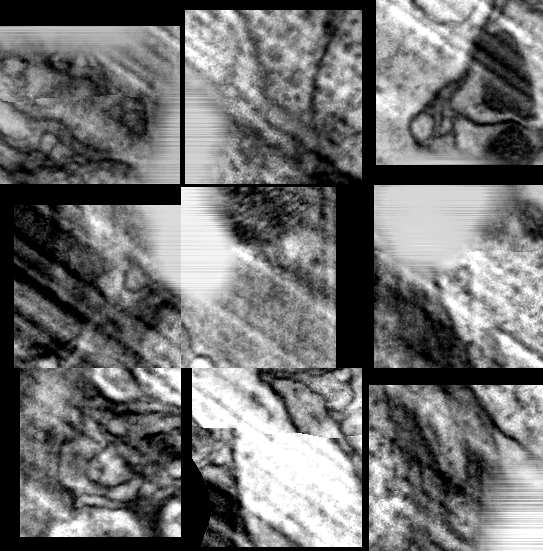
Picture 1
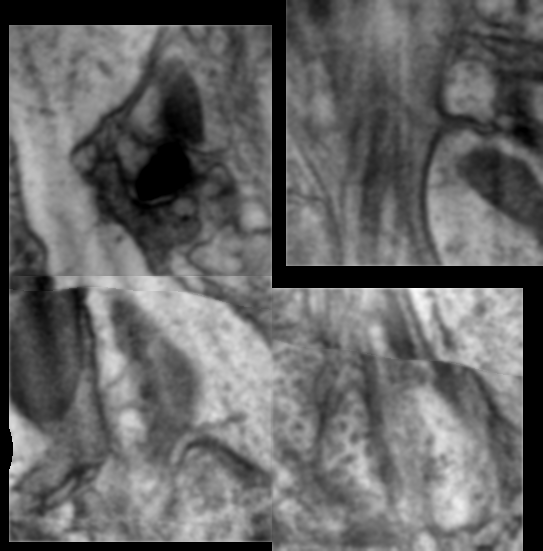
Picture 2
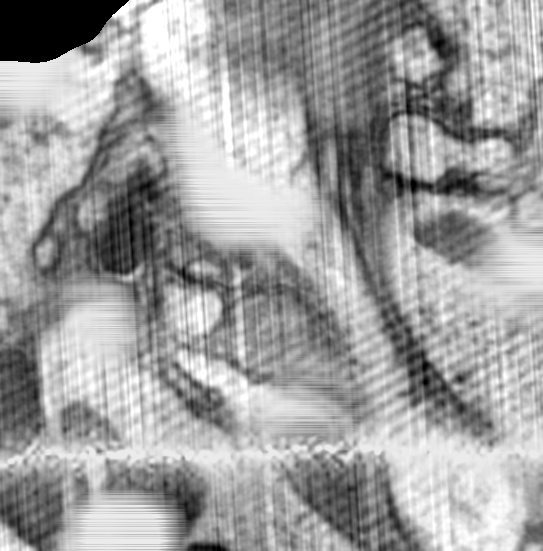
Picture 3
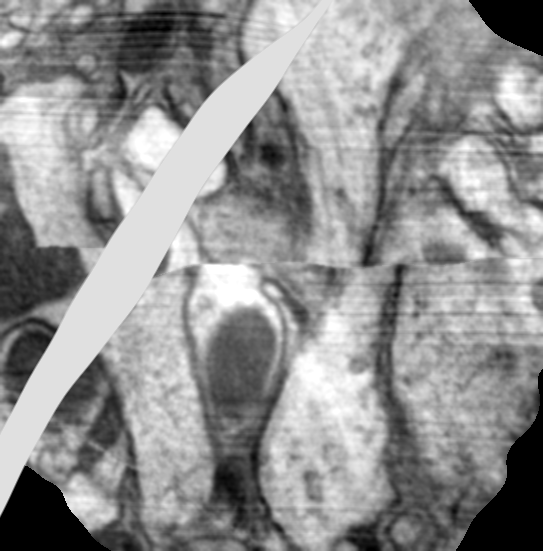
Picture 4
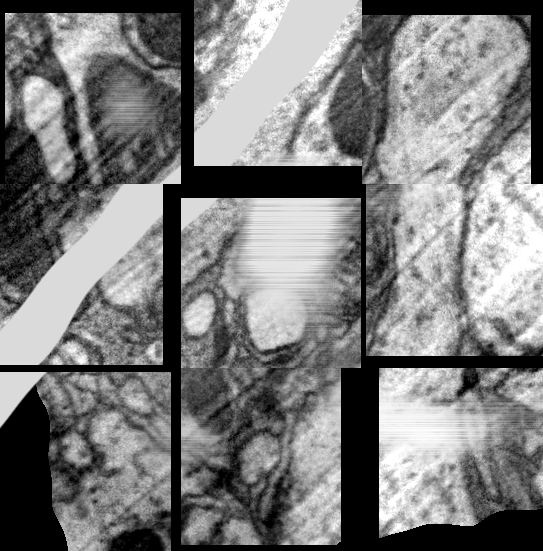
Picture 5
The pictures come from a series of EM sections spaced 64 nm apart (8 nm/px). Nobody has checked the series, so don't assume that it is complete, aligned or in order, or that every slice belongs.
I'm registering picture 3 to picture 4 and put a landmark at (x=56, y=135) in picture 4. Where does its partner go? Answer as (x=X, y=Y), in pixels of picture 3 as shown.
(x=111, y=365)

